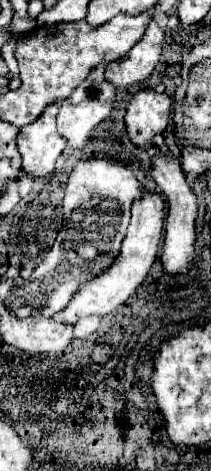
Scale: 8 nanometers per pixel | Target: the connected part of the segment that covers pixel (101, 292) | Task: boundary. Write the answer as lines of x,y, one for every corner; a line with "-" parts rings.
143,190
143,198
131,206
131,222
129,222
129,228
127,228
127,234
123,240
121,254
117,256
117,262
109,270
105,270
105,274
97,276
95,282
91,282
89,286
83,286
73,296
73,300
67,304
67,308
57,314
57,320
75,324
77,320
81,320
85,316
93,316
93,314
103,316
103,314
113,312
121,304
125,304
125,300
131,294
135,294
135,290
141,286
141,282
145,280
145,276
149,274
149,270
157,258
161,230
163,230
163,218
165,218
165,200
159,194
151,194
151,192

